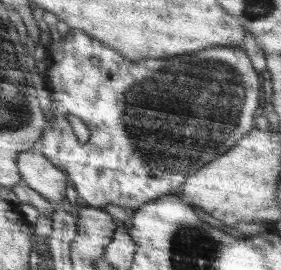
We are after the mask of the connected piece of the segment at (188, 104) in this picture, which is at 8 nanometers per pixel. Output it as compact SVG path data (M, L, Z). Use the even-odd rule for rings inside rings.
M70 29L64 43L60 39L56 47L46 45L46 49L50 51L46 83L50 83L54 121L44 132L40 153L68 173L82 204L104 208L112 203L137 210L160 195L178 191L184 185L184 177L194 175L200 167L224 155L245 133L254 129L254 113L260 105L260 83L256 69L242 47L192 53L192 79L190 55L184 55L182 63L176 63L174 57L134 63L80 29ZM92 57L99 59L100 64L94 65ZM67 115L80 118L88 126L90 137L86 143L77 140Z

